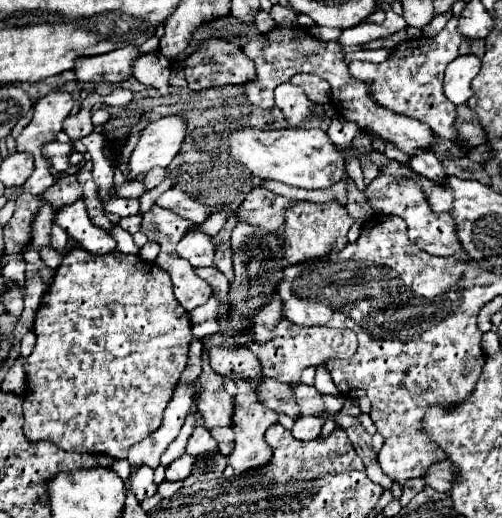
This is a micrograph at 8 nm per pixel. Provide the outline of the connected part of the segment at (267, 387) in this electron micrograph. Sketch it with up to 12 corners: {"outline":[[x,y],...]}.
{"outline":[[265,377],[259,397],[265,407],[291,419],[303,415],[293,389]]}

